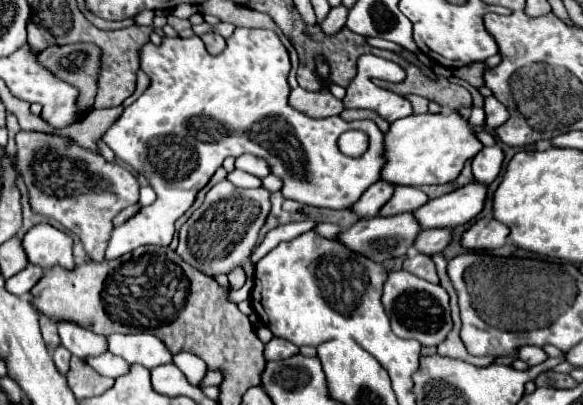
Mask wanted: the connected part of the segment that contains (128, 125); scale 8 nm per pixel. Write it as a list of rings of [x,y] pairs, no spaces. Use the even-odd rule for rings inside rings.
[[[237,27],[232,37],[226,40],[226,49],[220,55],[210,55],[202,39],[196,35],[190,39],[166,37],[160,47],[146,43],[140,53],[140,69],[150,77],[150,87],[124,109],[120,123],[114,123],[106,131],[104,143],[114,151],[116,159],[124,161],[148,179],[158,199],[152,205],[142,207],[140,213],[124,225],[114,227],[106,249],[106,259],[122,257],[140,245],[170,245],[176,219],[182,217],[194,203],[196,193],[210,181],[226,157],[240,157],[244,153],[264,157],[270,163],[272,173],[284,181],[284,197],[292,197],[292,201],[300,201],[304,205],[328,209],[352,207],[368,185],[380,179],[382,167],[386,165],[384,135],[374,121],[346,123],[342,117],[312,119],[290,107],[288,98],[291,88],[287,81],[290,57],[280,37],[270,29]],[[348,129],[362,129],[370,135],[370,149],[358,159],[342,155],[336,145],[338,137]]]

